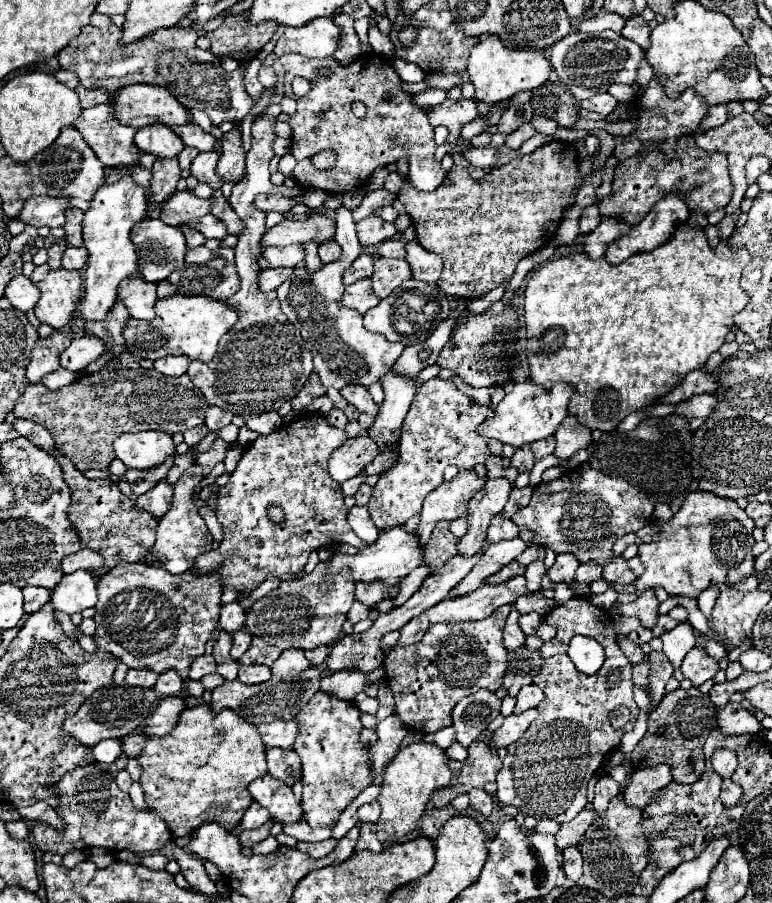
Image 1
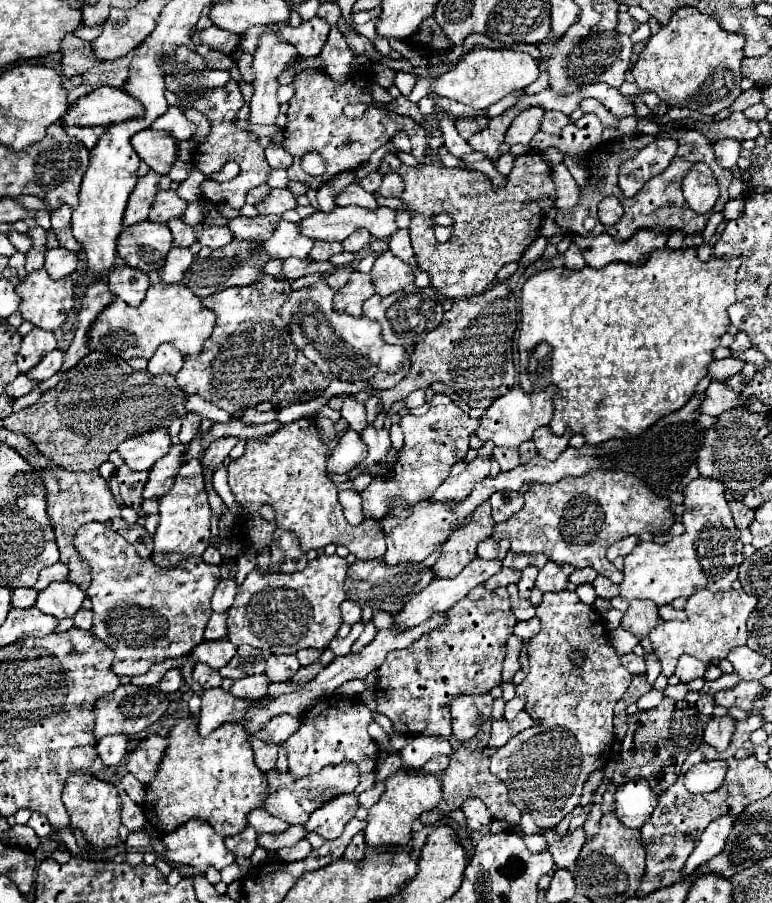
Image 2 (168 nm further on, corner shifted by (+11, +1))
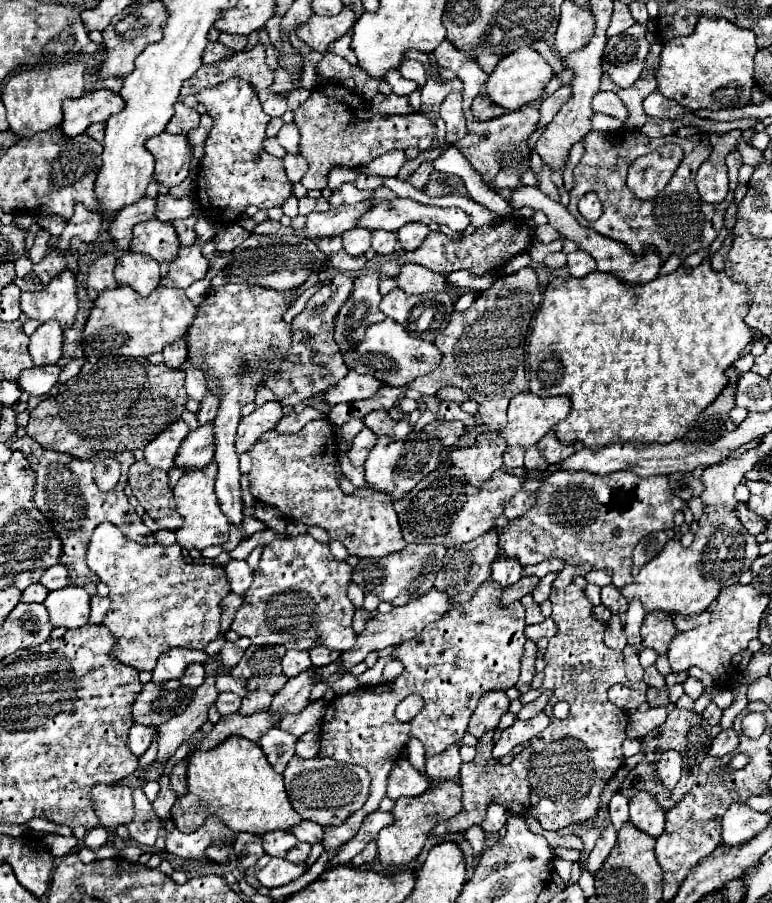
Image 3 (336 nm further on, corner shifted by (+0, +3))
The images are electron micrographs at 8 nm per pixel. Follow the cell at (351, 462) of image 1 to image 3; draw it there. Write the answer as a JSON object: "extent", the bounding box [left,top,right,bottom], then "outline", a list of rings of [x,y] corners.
{"extent":[348,427,376,467],"outline":[[[364,427],[364,429],[354,437],[352,449],[348,451],[348,457],[350,457],[352,465],[356,465],[356,467],[364,465],[364,461],[366,461],[368,453],[372,451],[374,445],[376,445],[376,435],[374,435],[370,429]]]}

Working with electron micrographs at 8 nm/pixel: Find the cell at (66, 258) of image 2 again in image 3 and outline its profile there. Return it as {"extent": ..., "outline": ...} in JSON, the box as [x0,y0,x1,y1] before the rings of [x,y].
{"extent":[34,251,66,285],"outline":[[[50,251],[40,263],[34,265],[34,273],[38,275],[42,285],[48,285],[48,281],[56,277],[56,273],[62,273],[64,269],[66,269],[66,259],[58,251]]]}

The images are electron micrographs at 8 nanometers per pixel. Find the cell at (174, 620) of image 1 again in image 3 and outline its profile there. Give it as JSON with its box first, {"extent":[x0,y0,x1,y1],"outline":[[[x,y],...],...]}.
{"extent":[88,523,230,671],"outline":[[[102,523],[96,527],[88,555],[88,567],[110,587],[110,609],[104,617],[104,625],[110,629],[116,645],[112,657],[120,663],[134,667],[138,671],[152,671],[162,653],[184,647],[184,649],[204,649],[220,633],[220,601],[230,593],[230,585],[222,567],[216,565],[192,565],[182,557],[179,544],[164,547],[158,543],[146,547],[126,539],[120,529],[112,523]]]}

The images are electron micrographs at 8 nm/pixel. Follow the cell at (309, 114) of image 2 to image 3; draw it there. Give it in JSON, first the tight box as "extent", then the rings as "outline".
{"extent":[294,85,434,189],"outline":[[[324,85],[312,91],[312,95],[294,111],[294,125],[300,131],[300,155],[306,157],[310,169],[300,181],[306,189],[324,189],[328,171],[336,165],[362,167],[372,159],[394,151],[416,147],[428,151],[434,145],[434,125],[424,113],[410,115],[380,115],[372,113],[353,91],[342,85]]]}

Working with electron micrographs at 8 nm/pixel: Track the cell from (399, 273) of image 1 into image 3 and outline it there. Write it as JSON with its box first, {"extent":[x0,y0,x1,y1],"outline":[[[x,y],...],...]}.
{"extent":[396,263,450,295],"outline":[[[408,263],[400,271],[400,277],[396,277],[396,285],[400,289],[404,289],[404,293],[408,293],[408,295],[428,293],[428,291],[434,291],[434,293],[440,293],[440,291],[448,293],[450,291],[450,285],[444,275],[438,275],[438,273],[428,271],[420,265],[414,265],[414,263]]]}

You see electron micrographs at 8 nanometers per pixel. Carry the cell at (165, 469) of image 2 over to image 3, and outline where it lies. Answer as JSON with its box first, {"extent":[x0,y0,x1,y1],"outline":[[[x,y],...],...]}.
{"extent":[176,423,214,471],"outline":[[[214,423],[200,425],[196,431],[190,431],[182,441],[182,447],[176,457],[176,465],[184,465],[186,471],[202,469],[214,457]]]}

